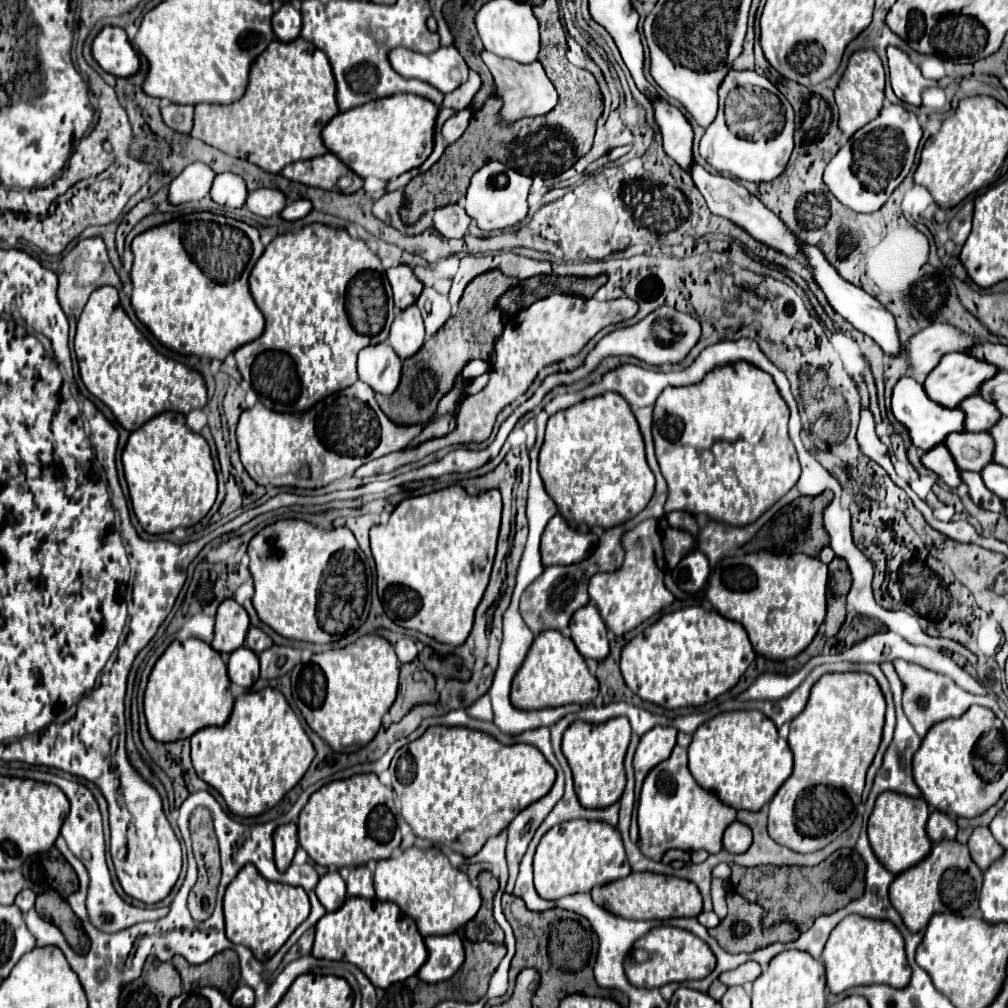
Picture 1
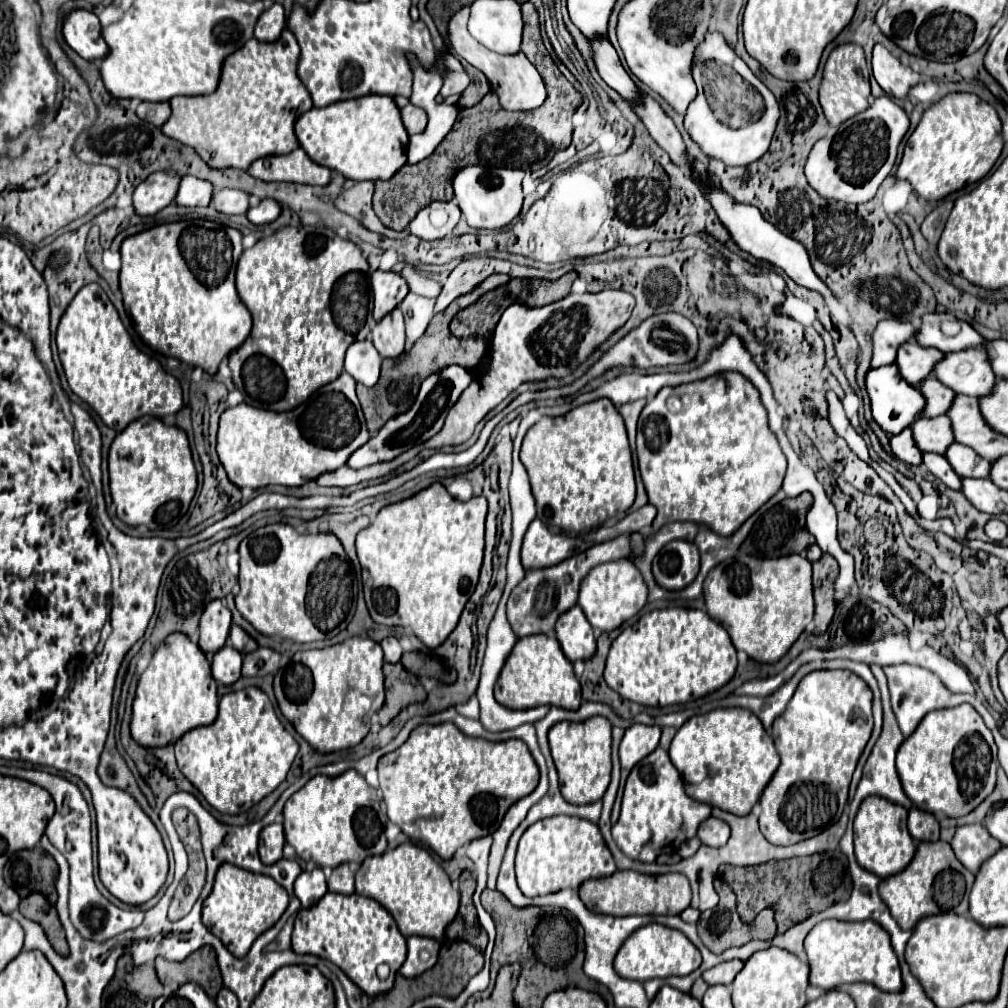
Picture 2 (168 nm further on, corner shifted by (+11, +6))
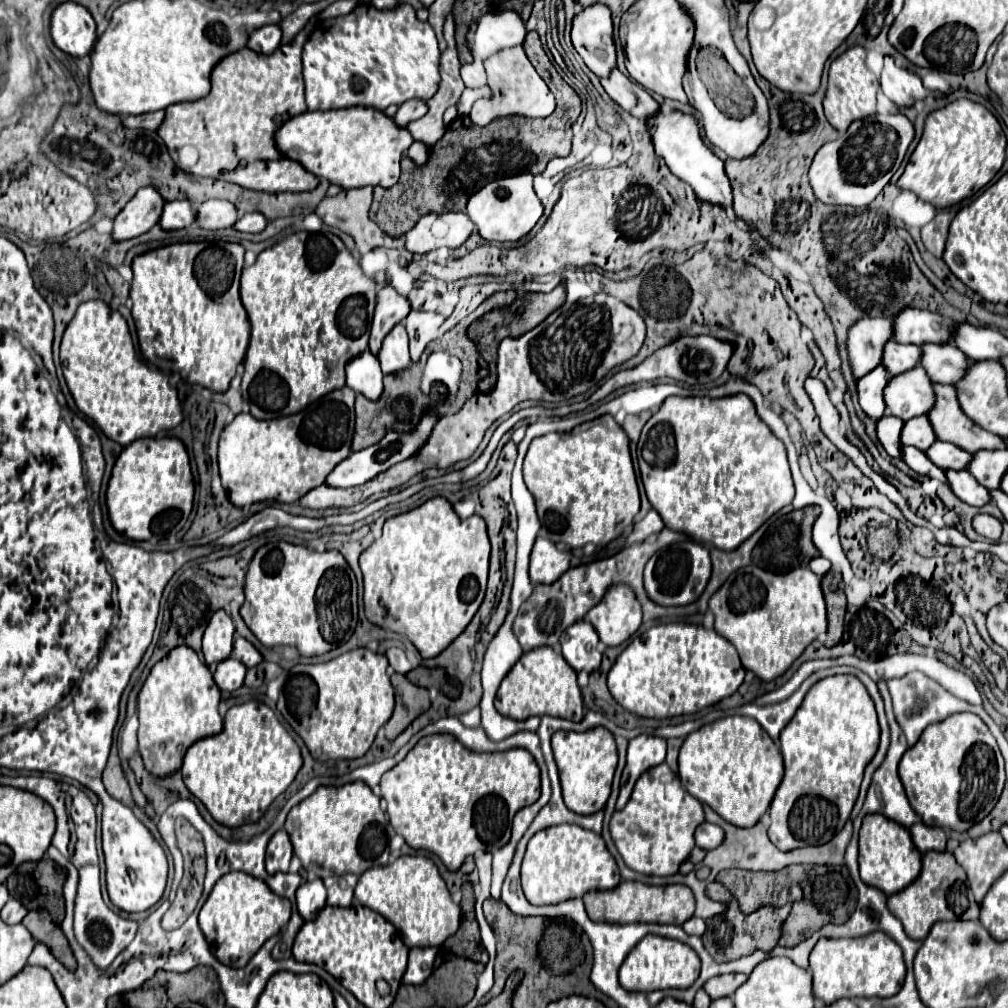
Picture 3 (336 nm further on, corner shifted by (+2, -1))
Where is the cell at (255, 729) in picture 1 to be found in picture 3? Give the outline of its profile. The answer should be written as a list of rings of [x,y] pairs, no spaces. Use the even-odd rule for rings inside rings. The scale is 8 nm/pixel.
[[[248,701],[228,709],[228,713],[224,715],[222,733],[200,739],[186,751],[184,765],[180,771],[188,791],[206,805],[206,809],[218,823],[226,827],[240,827],[250,821],[256,823],[270,807],[270,803],[288,789],[300,767],[302,767],[300,747],[276,719],[274,711],[260,701]]]

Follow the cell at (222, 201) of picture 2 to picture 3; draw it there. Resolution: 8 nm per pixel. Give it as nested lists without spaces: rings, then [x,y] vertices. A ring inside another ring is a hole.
[[[210,199],[196,209],[196,225],[200,229],[226,229],[236,223],[234,205],[220,199]]]

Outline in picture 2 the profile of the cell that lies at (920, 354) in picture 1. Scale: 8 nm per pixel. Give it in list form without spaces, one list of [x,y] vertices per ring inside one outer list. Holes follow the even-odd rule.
[[[883,320],[879,322],[875,334],[873,334],[873,360],[871,366],[887,366],[895,364],[895,350],[903,342],[915,342],[917,326],[909,322],[899,322],[899,320]]]

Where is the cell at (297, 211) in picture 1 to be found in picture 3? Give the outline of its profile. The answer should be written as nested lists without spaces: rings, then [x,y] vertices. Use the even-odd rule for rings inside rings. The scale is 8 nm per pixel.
[[[246,213],[236,221],[236,231],[242,233],[260,233],[266,227],[266,217],[262,213]]]

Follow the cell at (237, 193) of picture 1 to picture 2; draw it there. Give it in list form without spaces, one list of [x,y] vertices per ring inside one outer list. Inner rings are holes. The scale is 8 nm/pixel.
[[[183,176],[175,202],[179,206],[209,206],[213,198],[211,182],[195,176]]]

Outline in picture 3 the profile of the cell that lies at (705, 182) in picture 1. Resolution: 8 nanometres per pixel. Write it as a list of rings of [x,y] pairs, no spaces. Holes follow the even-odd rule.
[[[612,69],[608,77],[600,79],[600,83],[612,101],[616,101],[622,109],[626,109],[638,119],[648,119],[660,109],[660,105],[650,97],[650,93],[642,85],[638,85],[618,69]]]

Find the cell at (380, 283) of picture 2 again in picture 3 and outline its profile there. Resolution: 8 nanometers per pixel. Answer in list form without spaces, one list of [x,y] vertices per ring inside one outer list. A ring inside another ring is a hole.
[[[392,285],[384,287],[376,295],[376,311],[372,319],[372,329],[370,329],[370,343],[368,351],[378,355],[382,339],[392,331],[396,323],[400,323],[406,315],[410,313],[410,303],[406,297],[398,295]]]

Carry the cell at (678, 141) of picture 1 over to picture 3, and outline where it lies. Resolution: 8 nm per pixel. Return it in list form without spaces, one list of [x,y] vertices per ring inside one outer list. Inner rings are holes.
[[[602,3],[580,9],[572,19],[572,45],[598,77],[608,77],[616,67],[616,47],[612,39],[610,9]]]

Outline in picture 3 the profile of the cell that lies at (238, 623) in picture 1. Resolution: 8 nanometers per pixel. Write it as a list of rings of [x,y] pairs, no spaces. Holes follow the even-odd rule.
[[[216,611],[204,631],[202,639],[202,653],[206,659],[206,665],[220,663],[230,657],[232,653],[232,635],[234,635],[234,623],[226,611]]]

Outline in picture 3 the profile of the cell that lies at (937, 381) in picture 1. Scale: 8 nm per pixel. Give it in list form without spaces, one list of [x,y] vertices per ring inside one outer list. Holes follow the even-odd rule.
[[[888,341],[888,345],[884,345],[884,367],[886,373],[890,377],[900,375],[912,367],[916,367],[920,363],[920,349],[918,345],[904,345],[904,343],[896,343],[896,341]]]

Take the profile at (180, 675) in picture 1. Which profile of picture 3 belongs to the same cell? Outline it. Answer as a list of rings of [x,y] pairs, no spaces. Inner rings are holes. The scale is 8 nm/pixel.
[[[180,645],[152,667],[138,693],[138,745],[144,767],[150,775],[172,775],[172,771],[182,767],[184,753],[192,743],[222,731],[218,703],[220,689],[216,687],[210,669],[192,649]]]

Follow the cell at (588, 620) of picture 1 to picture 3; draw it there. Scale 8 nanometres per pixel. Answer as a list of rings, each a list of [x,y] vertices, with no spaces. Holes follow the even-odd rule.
[[[576,621],[570,625],[562,637],[562,655],[574,671],[592,673],[600,667],[602,653],[598,651],[598,633],[588,621]]]

